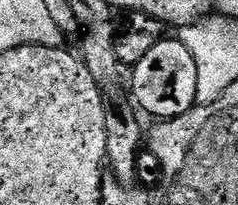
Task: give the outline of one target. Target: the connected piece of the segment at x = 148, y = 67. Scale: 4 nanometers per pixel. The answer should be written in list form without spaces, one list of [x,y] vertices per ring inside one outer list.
[[[172,39],[172,41],[156,40],[155,46],[133,66],[130,72],[131,89],[135,92],[133,101],[144,114],[146,114],[145,112],[152,113],[155,119],[170,119],[185,115],[190,109],[195,108],[197,104],[195,99],[197,95],[197,63],[182,41],[178,39]]]

